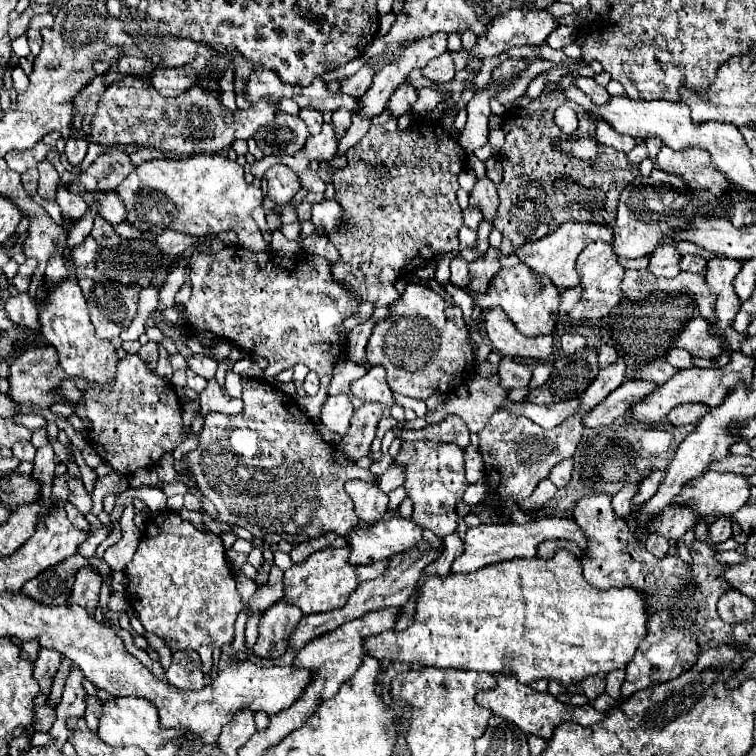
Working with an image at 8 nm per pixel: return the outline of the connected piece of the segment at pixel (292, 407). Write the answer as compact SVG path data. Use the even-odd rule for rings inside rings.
M244 377L242 387L242 413L210 413L204 419L202 433L198 435L198 447L186 455L186 465L192 471L198 489L218 509L218 521L244 527L268 545L280 541L298 545L328 531L346 537L358 525L358 517L354 513L352 499L344 491L344 483L348 479L376 479L376 475L358 467L356 461L346 457L336 449L336 445L326 443L298 405L280 389L274 389L274 385L262 379Z

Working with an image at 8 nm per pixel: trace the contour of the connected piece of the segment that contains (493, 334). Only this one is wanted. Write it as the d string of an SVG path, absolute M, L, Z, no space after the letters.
M500 307L484 309L482 315L486 335L500 355L530 359L548 359L552 355L552 335L522 335Z

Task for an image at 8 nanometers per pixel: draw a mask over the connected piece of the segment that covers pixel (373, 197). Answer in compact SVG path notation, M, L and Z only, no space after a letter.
M386 111L374 117L368 133L354 147L346 151L348 167L334 171L336 201L348 215L348 225L342 231L330 233L330 241L340 251L342 259L332 265L332 273L338 281L344 281L362 301L372 301L376 307L390 305L400 297L394 289L394 281L420 265L420 261L432 259L438 251L458 249L458 229L462 227L462 209L456 199L458 177L466 168L465 150L443 128L443 117L412 123L412 129L398 129L398 119Z

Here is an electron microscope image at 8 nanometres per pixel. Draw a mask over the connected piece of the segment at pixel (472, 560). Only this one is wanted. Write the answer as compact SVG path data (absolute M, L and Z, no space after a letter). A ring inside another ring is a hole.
M540 517L522 525L516 523L496 523L496 525L478 525L466 531L464 553L452 563L454 573L472 573L478 567L492 565L506 559L530 559L536 555L536 547L546 539L568 539L584 549L584 535L580 533L574 519L566 517Z

